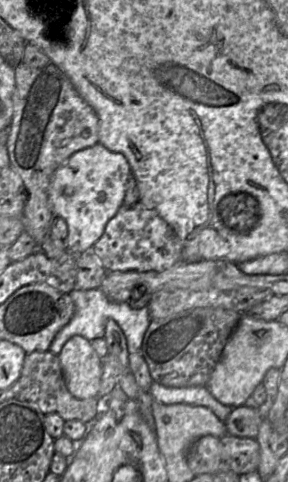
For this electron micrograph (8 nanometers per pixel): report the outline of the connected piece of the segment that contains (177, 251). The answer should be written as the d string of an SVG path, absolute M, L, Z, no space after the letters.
M141 202L132 207L123 204L90 252L108 272L164 271L184 262L182 243L175 230L154 209Z

